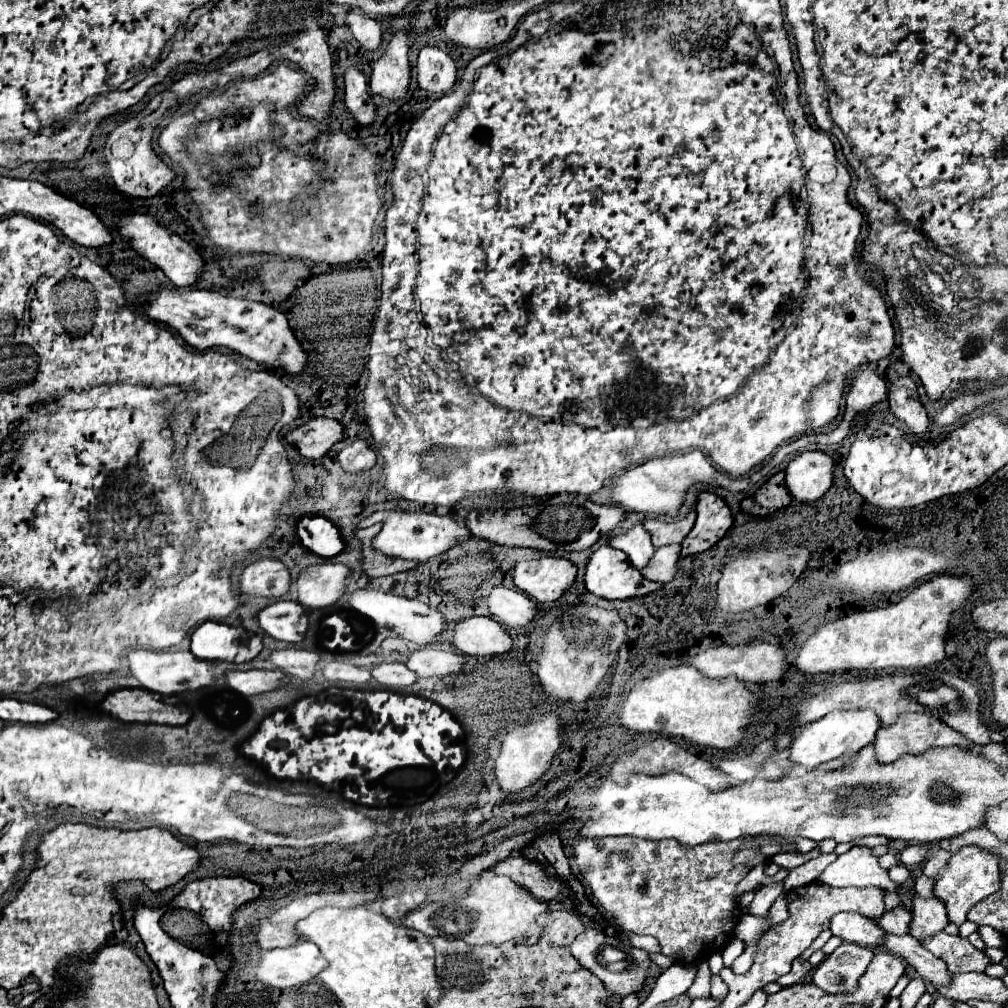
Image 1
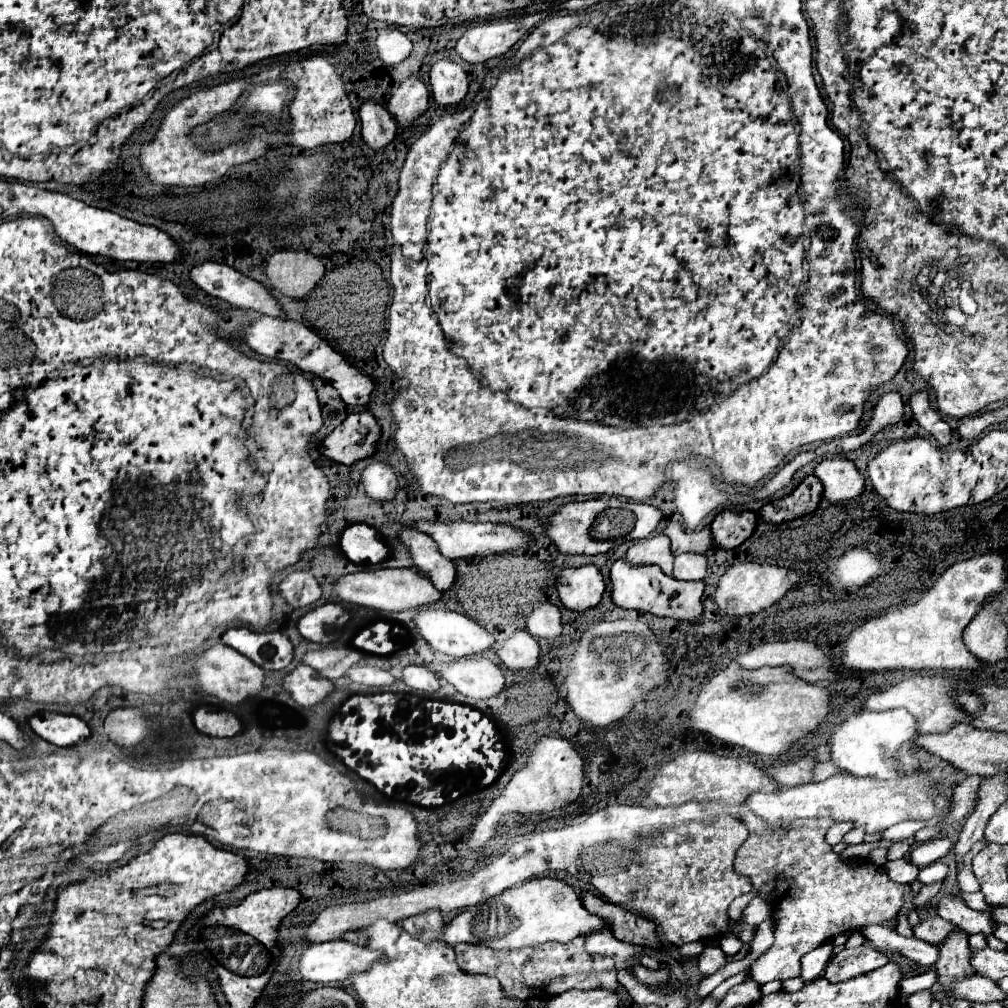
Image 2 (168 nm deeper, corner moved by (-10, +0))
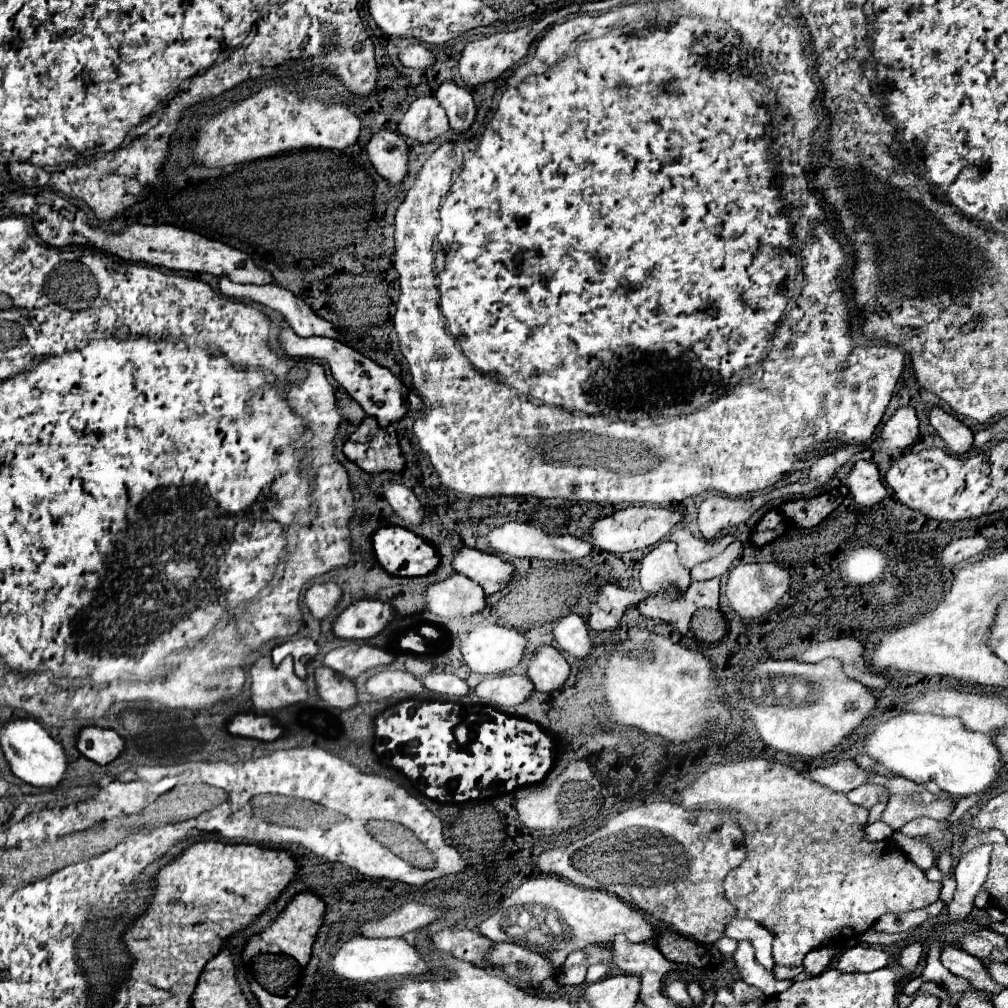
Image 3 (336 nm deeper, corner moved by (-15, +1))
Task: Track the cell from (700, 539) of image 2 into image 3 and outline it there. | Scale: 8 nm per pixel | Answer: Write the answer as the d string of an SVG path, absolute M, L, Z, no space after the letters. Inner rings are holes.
M676 529L670 533L670 539L678 543L678 555L682 559L684 567L694 567L696 563L702 563L706 559L716 557L720 551L726 549L726 545L730 545L734 541L734 537L724 535L724 537L716 537L716 539L698 539L694 537L688 529Z

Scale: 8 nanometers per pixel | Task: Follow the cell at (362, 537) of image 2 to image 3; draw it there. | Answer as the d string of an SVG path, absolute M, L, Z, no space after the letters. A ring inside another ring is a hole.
M380 527L372 533L370 543L380 567L392 575L428 575L438 565L434 547L404 527Z

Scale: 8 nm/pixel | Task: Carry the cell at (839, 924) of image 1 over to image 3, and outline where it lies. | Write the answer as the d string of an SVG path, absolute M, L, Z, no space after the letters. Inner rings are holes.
M946 945L942 949L942 955L940 955L940 963L954 975L958 977L964 977L964 979L972 979L972 985L978 987L978 989L984 989L988 993L996 993L1002 989L1002 985L994 983L990 979L990 975L986 973L984 965L980 959L976 959L974 955L968 955L966 951L954 947L954 945Z

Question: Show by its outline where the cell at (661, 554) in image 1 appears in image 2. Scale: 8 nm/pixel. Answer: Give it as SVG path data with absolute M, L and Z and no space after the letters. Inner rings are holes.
M679 554L679 556L675 556L673 578L703 580L705 576L707 576L707 556L703 556L703 554Z

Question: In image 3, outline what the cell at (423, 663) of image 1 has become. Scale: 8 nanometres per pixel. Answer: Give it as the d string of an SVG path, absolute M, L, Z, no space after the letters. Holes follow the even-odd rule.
M502 673L502 675L484 677L474 687L474 695L478 695L478 699L484 705L512 707L512 705L518 705L518 703L526 701L532 689L534 689L534 685L528 677Z

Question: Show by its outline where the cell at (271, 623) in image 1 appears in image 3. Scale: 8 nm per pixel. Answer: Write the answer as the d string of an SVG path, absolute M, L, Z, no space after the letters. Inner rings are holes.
M360 599L348 605L334 619L332 633L338 639L368 639L378 635L392 619L394 611L388 603L378 599Z

